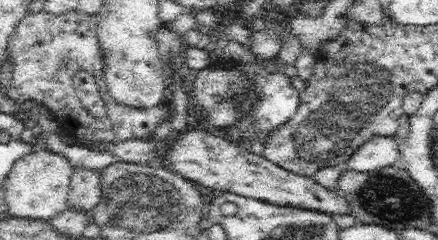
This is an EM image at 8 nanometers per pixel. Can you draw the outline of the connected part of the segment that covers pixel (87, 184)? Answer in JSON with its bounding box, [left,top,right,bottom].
[67,165,102,213]

